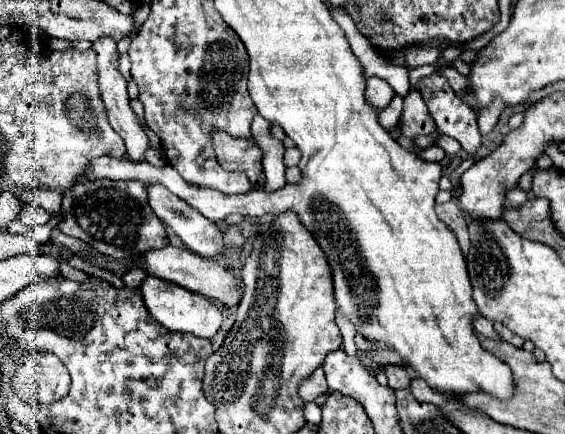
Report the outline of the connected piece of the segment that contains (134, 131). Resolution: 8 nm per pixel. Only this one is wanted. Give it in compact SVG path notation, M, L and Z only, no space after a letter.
M108 36L98 38L98 42L92 42L92 48L98 54L98 88L100 88L100 98L106 106L106 114L108 114L108 122L110 126L122 136L122 140L126 142L126 150L128 150L128 158L138 162L144 158L144 150L150 146L150 140L146 136L146 132L142 130L142 126L136 120L134 110L130 108L130 98L126 92L126 78L120 74L118 68L118 48L116 42Z

